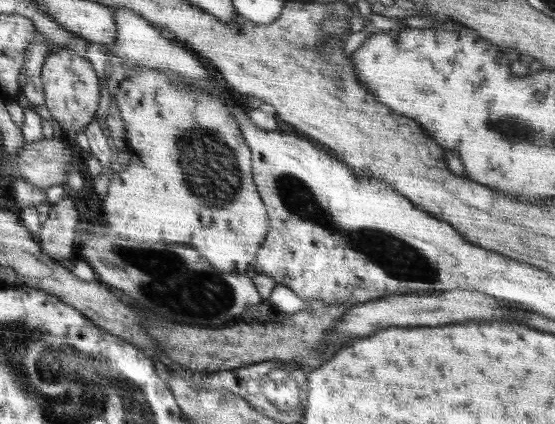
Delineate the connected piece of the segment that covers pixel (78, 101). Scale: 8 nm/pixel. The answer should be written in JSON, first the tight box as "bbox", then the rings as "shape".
{"bbox":[41,47,101,137],"shape":[[[71,47],[51,51],[45,58],[41,70],[44,103],[55,120],[60,134],[65,132],[66,137],[74,137],[78,132],[84,132],[85,127],[95,118],[101,92],[99,78],[95,74],[85,55],[78,56]]]}

